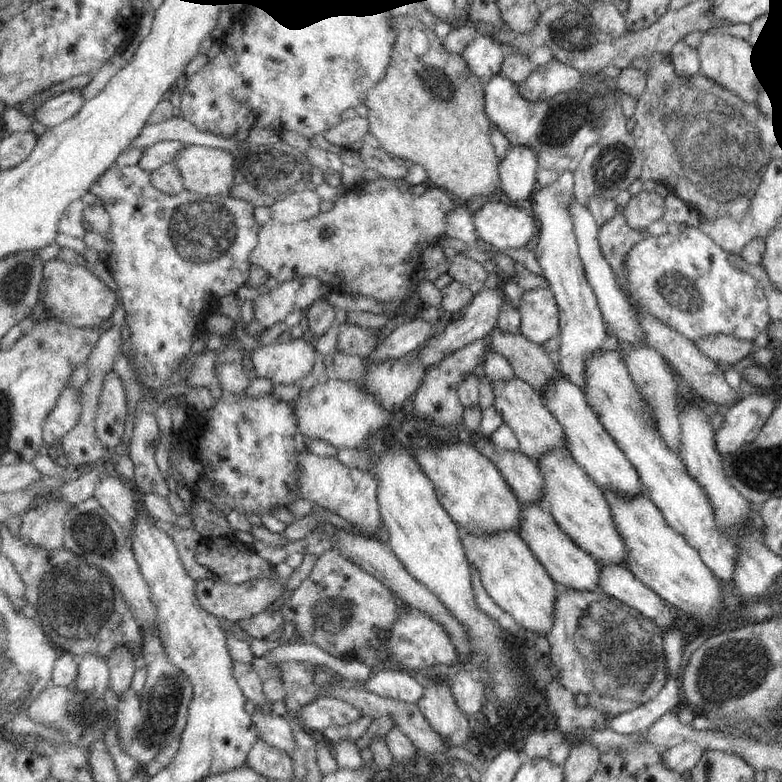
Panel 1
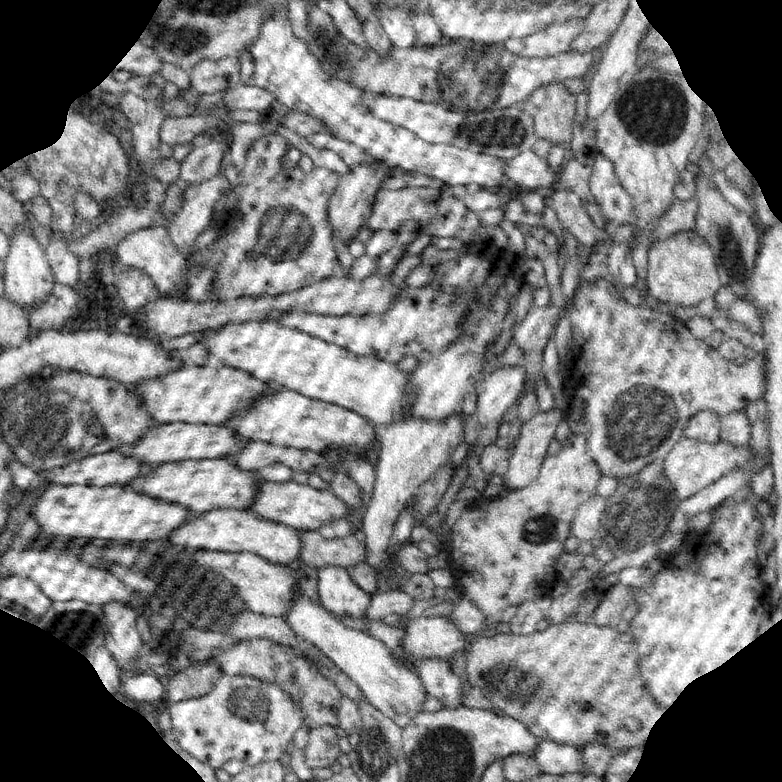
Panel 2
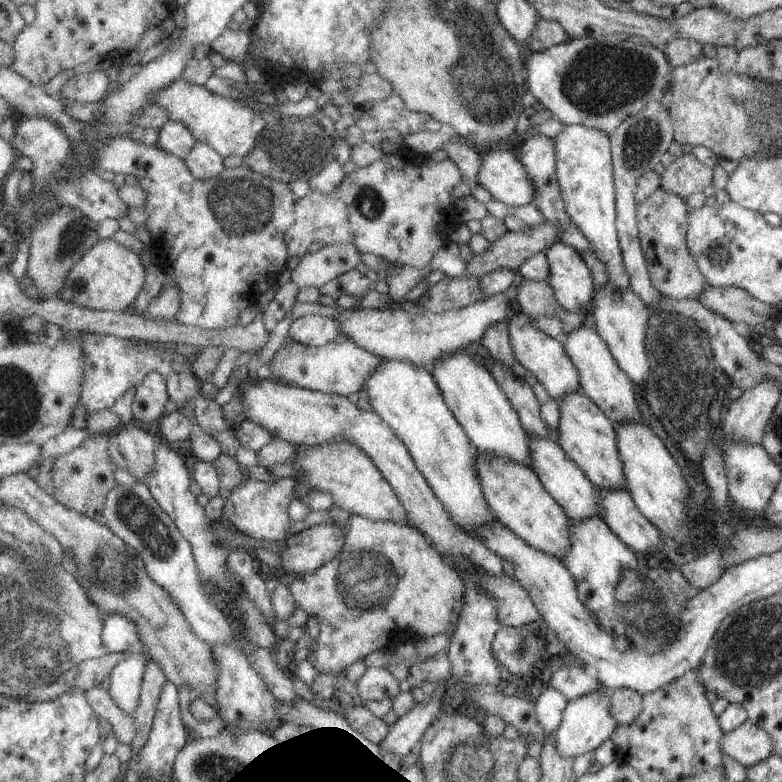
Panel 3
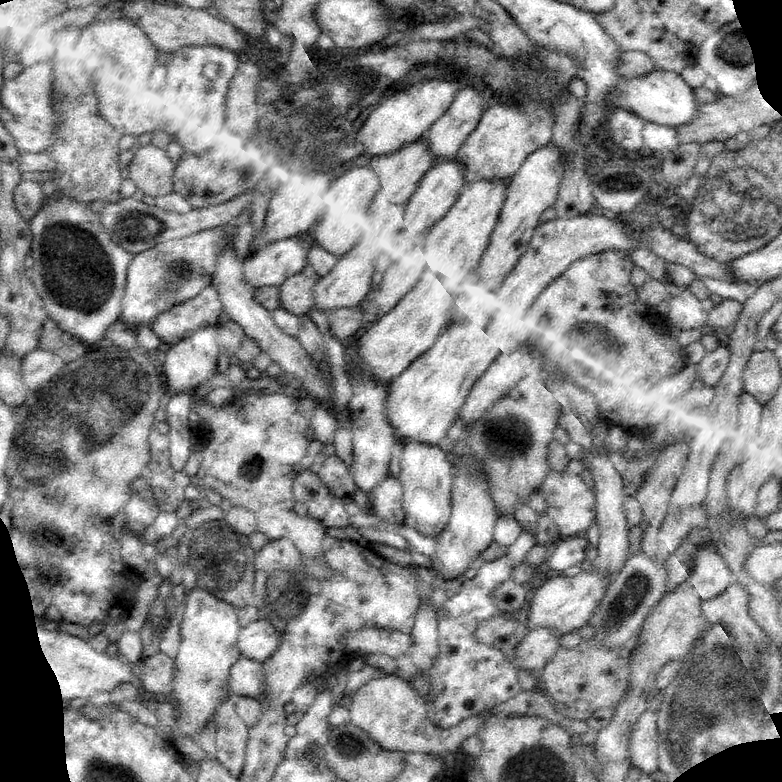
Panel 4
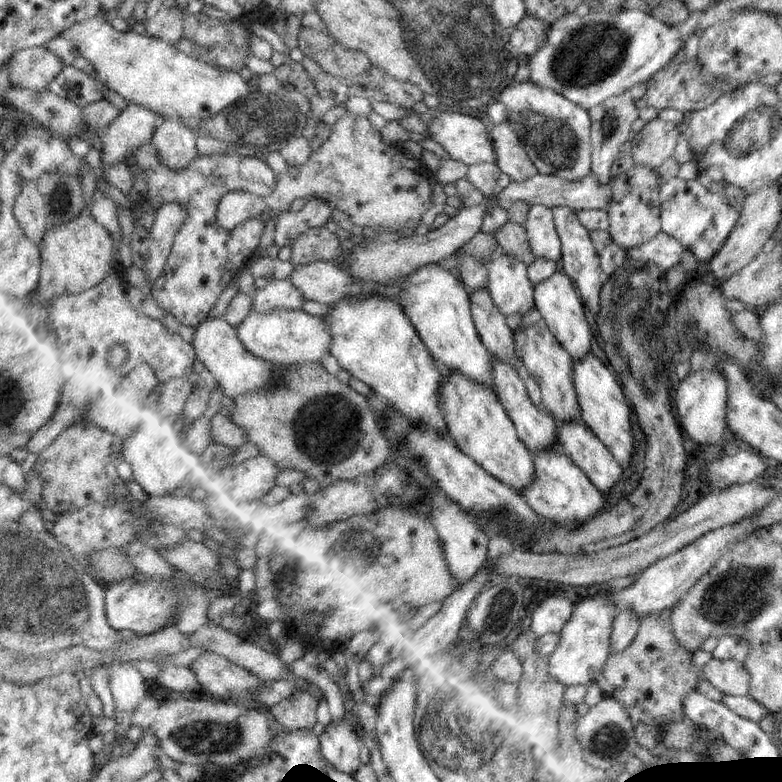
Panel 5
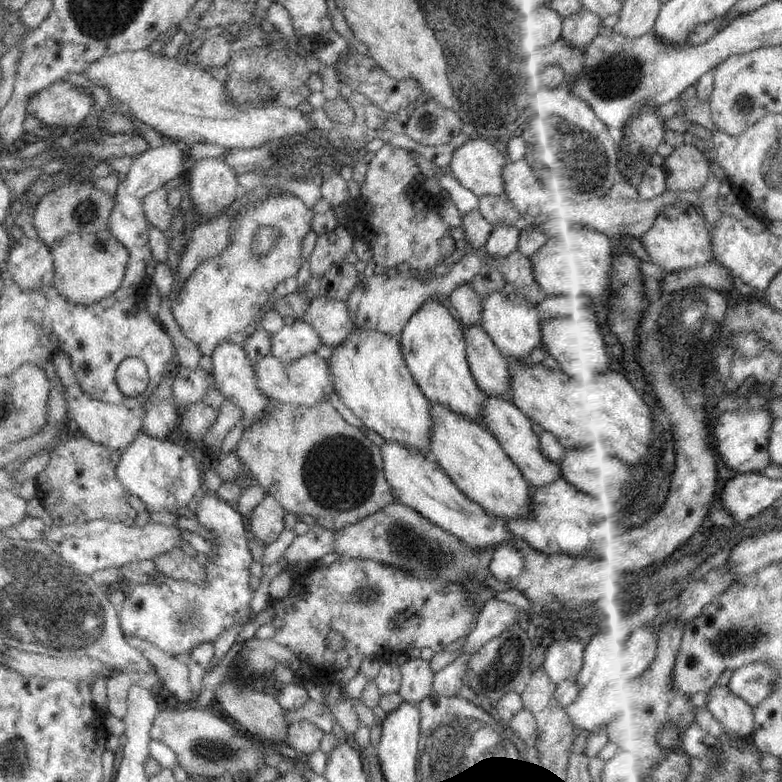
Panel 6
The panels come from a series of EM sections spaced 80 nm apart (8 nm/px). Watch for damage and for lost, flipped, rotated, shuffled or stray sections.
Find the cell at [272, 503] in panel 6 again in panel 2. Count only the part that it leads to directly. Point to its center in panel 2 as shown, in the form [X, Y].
[407, 210]

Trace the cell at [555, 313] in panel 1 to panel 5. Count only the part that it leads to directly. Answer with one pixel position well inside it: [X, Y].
[545, 242]

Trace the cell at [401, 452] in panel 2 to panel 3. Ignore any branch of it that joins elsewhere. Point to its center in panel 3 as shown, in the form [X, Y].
[424, 339]

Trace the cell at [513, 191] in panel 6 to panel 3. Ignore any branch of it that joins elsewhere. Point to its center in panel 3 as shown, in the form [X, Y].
[538, 153]

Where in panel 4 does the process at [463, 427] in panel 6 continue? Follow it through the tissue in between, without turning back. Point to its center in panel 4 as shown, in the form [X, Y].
[452, 248]

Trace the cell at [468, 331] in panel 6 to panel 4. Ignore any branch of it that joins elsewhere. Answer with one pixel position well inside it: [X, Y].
[401, 275]

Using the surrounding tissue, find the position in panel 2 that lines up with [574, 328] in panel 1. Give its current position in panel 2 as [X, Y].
[304, 604]

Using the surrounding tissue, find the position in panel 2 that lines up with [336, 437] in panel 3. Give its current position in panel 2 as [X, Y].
[409, 315]

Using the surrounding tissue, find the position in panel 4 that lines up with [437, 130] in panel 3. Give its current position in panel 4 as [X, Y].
[165, 424]

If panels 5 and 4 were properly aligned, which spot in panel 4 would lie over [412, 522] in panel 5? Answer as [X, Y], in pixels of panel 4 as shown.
[548, 303]

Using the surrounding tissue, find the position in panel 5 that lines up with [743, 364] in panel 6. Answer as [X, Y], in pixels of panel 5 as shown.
[687, 338]

